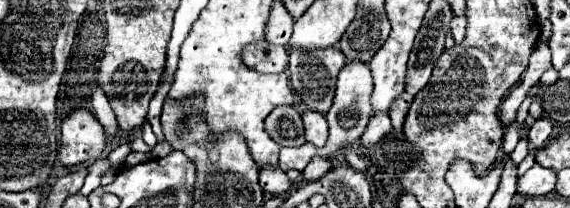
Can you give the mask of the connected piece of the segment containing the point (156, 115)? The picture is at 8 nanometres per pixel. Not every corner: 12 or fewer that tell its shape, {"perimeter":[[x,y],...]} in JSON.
{"perimeter":[[168,83],[158,87],[158,93],[150,101],[148,121],[152,123],[158,143],[164,141],[160,129],[160,113],[164,97],[170,91]]}

